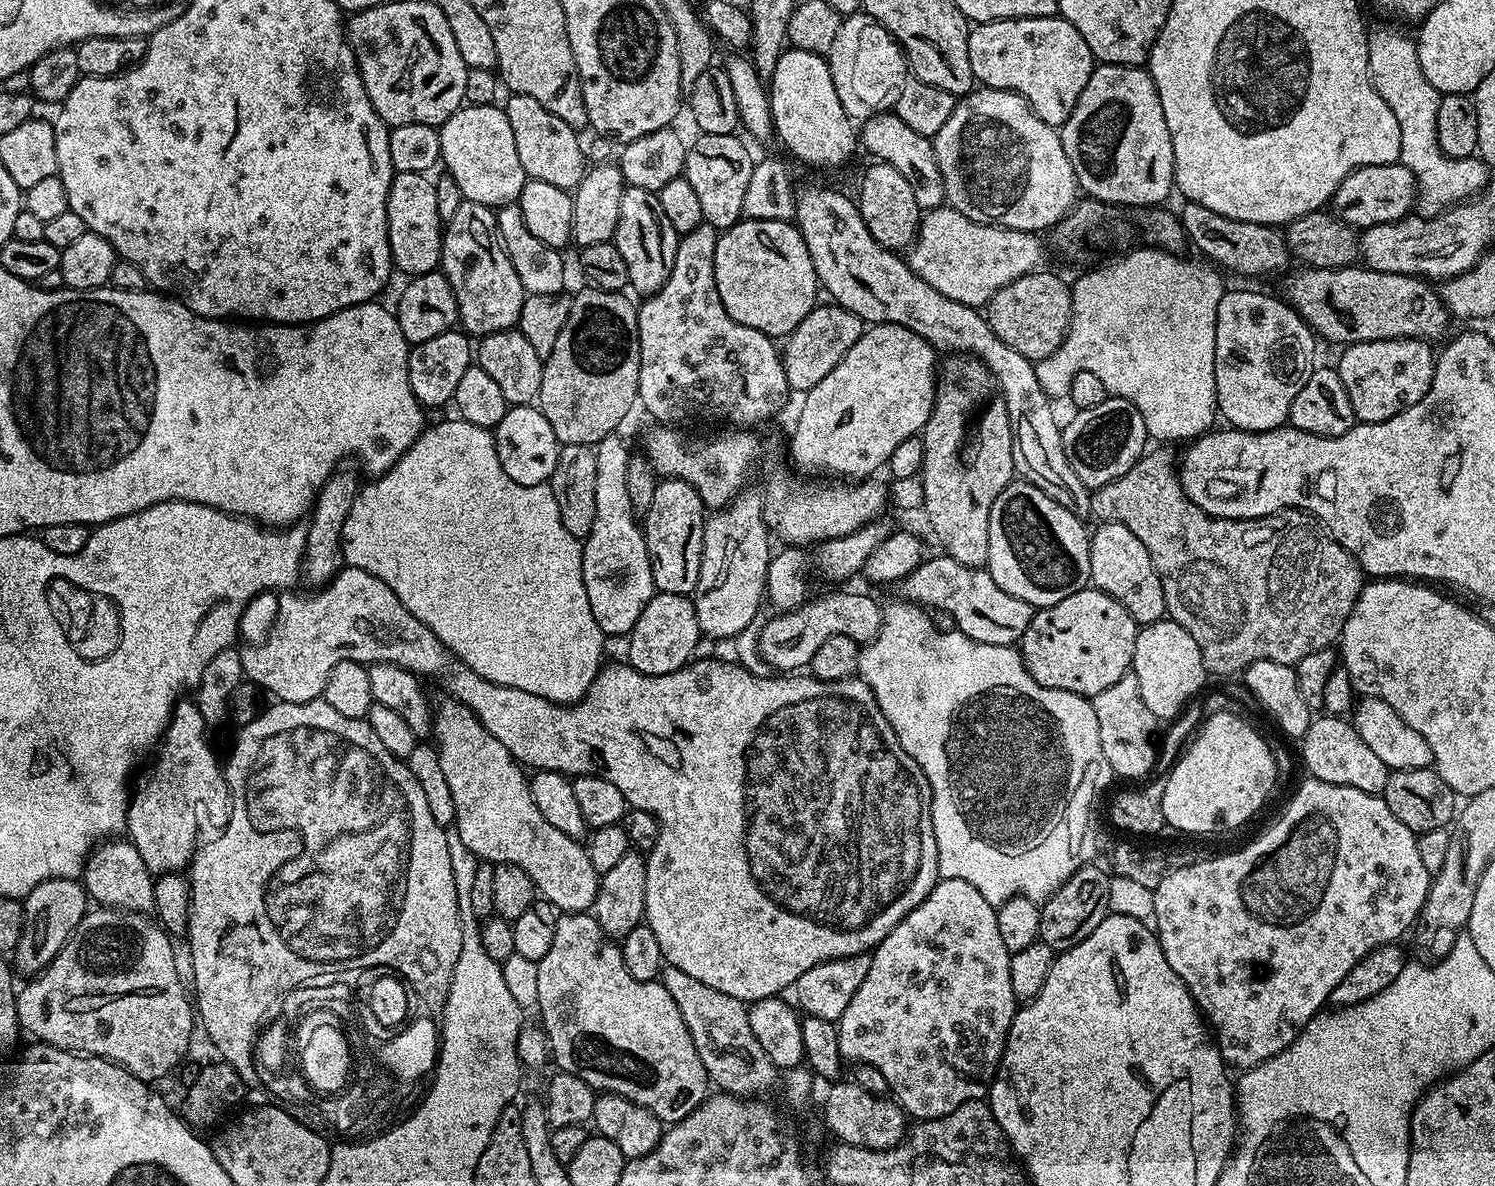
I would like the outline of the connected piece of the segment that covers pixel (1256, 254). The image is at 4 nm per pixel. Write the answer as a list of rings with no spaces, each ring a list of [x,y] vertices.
[[[1191,202],[1183,206],[1185,208],[1179,209],[1178,215],[1185,237],[1190,241],[1191,247],[1193,244],[1205,256],[1201,257],[1217,269],[1225,273],[1233,272],[1236,276],[1268,276],[1271,272],[1282,271],[1290,261],[1288,244],[1273,225],[1238,222]]]

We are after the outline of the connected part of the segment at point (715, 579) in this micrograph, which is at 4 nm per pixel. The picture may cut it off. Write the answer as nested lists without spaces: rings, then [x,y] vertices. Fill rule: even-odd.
[[[752,486],[745,487],[725,508],[713,511],[705,519],[702,566],[694,593],[698,626],[705,637],[731,641],[761,611],[768,586],[768,563],[774,555],[768,536],[764,493],[755,492]]]

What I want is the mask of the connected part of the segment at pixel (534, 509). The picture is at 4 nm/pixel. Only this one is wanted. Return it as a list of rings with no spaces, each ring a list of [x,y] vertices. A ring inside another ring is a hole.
[[[459,418],[444,420],[441,424],[429,423],[425,427],[424,433],[414,442],[414,446],[410,446],[410,450],[406,450],[406,454],[402,454],[399,462],[391,470],[383,472],[383,474],[375,477],[371,482],[373,484],[365,483],[360,491],[357,492],[354,498],[354,506],[342,526],[342,546],[344,547],[345,565],[350,568],[357,568],[358,570],[366,570],[366,574],[374,574],[374,578],[382,578],[382,582],[386,582],[386,586],[390,586],[390,590],[394,590],[394,594],[398,594],[398,602],[402,602],[402,606],[406,606],[406,610],[410,610],[410,614],[414,614],[414,618],[418,618],[418,622],[430,626],[430,630],[434,630],[436,637],[463,664],[470,666],[470,670],[474,670],[482,679],[489,680],[495,684],[501,684],[502,686],[514,686],[518,690],[526,690],[530,694],[541,696],[555,704],[575,704],[577,700],[582,699],[590,690],[594,678],[598,675],[602,665],[605,663],[604,643],[606,643],[606,637],[604,631],[598,626],[598,622],[594,622],[594,614],[590,611],[590,598],[586,598],[586,582],[582,582],[582,554],[584,553],[584,545],[581,537],[570,534],[570,530],[566,530],[566,526],[562,524],[562,510],[558,510],[558,498],[554,498],[554,490],[552,489],[551,483],[545,482],[535,484],[534,486],[522,486],[518,482],[514,482],[514,478],[510,478],[510,474],[506,474],[506,470],[500,465],[495,435],[487,428],[474,426],[470,422]]]

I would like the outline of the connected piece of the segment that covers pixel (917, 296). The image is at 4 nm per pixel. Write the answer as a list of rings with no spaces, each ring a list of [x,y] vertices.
[[[800,188],[796,194],[796,214],[794,223],[800,229],[802,238],[806,242],[806,246],[810,250],[810,258],[814,262],[814,270],[816,271],[816,279],[819,287],[829,292],[831,299],[840,307],[850,310],[850,314],[857,316],[859,320],[863,320],[865,325],[874,324],[897,324],[898,326],[906,326],[906,330],[914,330],[914,334],[918,334],[926,342],[930,342],[932,347],[944,354],[967,354],[969,356],[977,356],[987,368],[992,371],[992,377],[996,380],[996,387],[1000,390],[1000,396],[1006,402],[1006,414],[1010,418],[1010,426],[1012,427],[1012,467],[1015,475],[1021,480],[1025,480],[1027,484],[1038,486],[1038,490],[1042,490],[1042,494],[1046,494],[1050,498],[1054,498],[1054,502],[1058,502],[1062,506],[1066,506],[1066,510],[1070,510],[1082,521],[1089,519],[1092,511],[1092,497],[1089,488],[1084,485],[1082,478],[1078,478],[1078,474],[1074,474],[1074,466],[1070,466],[1070,462],[1066,458],[1066,450],[1064,449],[1064,437],[1062,435],[1061,421],[1056,421],[1056,416],[1052,413],[1053,401],[1042,390],[1042,386],[1038,382],[1038,374],[1036,373],[1036,365],[1033,361],[1028,360],[1022,354],[1018,354],[1018,350],[1006,346],[1006,342],[1002,342],[1002,338],[998,338],[998,334],[994,334],[994,330],[988,324],[985,313],[983,311],[966,306],[962,302],[954,302],[954,298],[946,298],[942,294],[938,294],[938,290],[934,290],[934,286],[930,286],[930,282],[922,282],[922,278],[918,278],[918,274],[914,274],[914,270],[909,266],[907,259],[903,255],[897,254],[891,248],[882,247],[874,238],[874,234],[870,234],[870,230],[866,230],[866,222],[862,222],[862,214],[860,213],[857,201],[852,200],[848,196],[843,196],[840,192],[835,192],[832,188]]]

